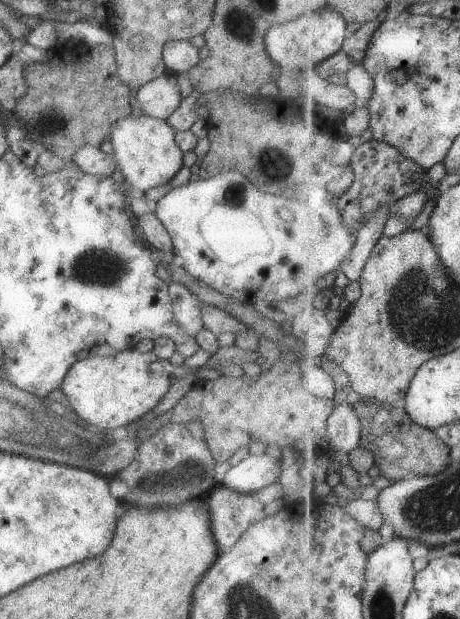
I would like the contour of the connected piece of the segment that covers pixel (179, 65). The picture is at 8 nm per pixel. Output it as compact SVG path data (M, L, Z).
M172 41L163 45L161 49L161 60L168 72L175 76L186 74L190 68L194 68L198 58L198 48L195 48L189 41Z

